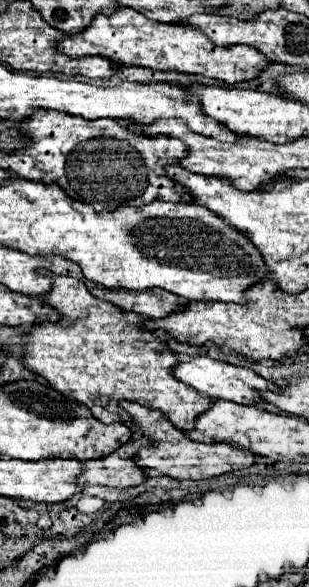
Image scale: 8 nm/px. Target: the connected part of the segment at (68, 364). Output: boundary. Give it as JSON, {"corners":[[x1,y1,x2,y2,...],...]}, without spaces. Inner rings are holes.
{"corners":[[53,276,51,292,41,298,47,304,51,304,61,314,61,318,55,324,45,322,45,324,33,326,31,332,25,334,25,342,27,342,25,364,29,370,43,376,63,396,83,402,93,412,93,416,101,420,103,424,133,422,131,416,119,406,121,400,137,402,147,408,159,408,161,412,165,412,171,424,181,430,191,428,191,424,195,422,195,416,201,416,203,412,207,412,207,408,211,408,213,400,209,396,199,394,195,388,171,376,171,368,175,368,179,360,173,352,169,352,169,346,159,336,143,328,143,320,145,320,143,316,125,312,111,302,91,296,87,286,81,280,71,278,71,276]]}

